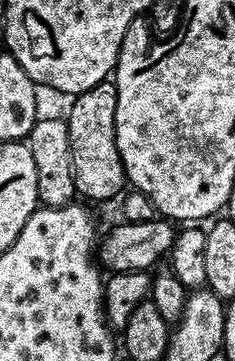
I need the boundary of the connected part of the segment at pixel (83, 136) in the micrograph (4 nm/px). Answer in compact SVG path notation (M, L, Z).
M111 79L90 86L90 90L75 93L66 119L70 130L70 158L77 193L85 201L112 200L126 188L126 177L122 166L122 154L118 154L116 141L116 111L118 110L118 90Z

